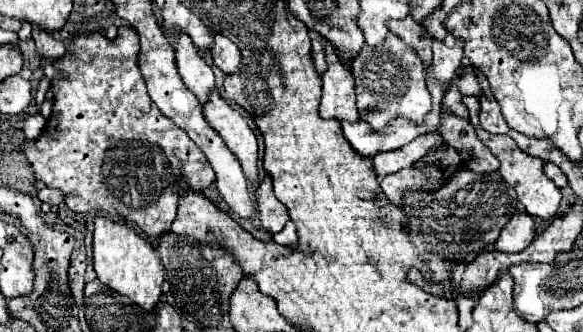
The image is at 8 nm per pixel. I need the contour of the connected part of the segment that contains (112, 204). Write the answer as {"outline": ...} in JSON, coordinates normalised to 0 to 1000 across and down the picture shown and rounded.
{"outline":[[[206,81],[196,123],[185,123],[175,99],[130,111],[110,178],[93,184],[93,202],[113,232],[96,226],[89,238],[89,346],[72,407],[62,425],[41,425],[34,455],[51,485],[62,539],[75,545],[86,569],[106,575],[110,611],[123,636],[172,636],[189,654],[213,654],[213,666],[264,720],[292,696],[309,581],[322,563],[350,575],[367,551],[367,515],[322,401],[281,352],[250,280],[250,250],[237,202],[237,154],[240,130],[226,81]]]}

